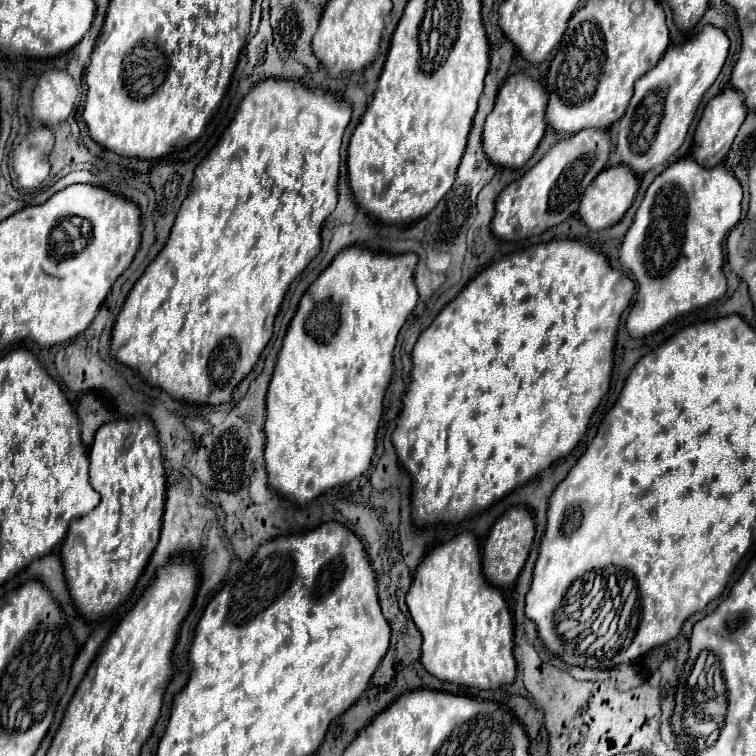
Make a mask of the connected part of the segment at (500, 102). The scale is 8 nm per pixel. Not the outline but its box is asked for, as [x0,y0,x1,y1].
[483,73,547,169]

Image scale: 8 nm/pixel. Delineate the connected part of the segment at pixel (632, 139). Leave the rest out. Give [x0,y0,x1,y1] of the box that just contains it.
[617,25,729,175]

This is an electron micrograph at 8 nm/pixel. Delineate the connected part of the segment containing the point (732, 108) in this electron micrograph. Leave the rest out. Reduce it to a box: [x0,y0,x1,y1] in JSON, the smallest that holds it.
[691,89,747,167]

